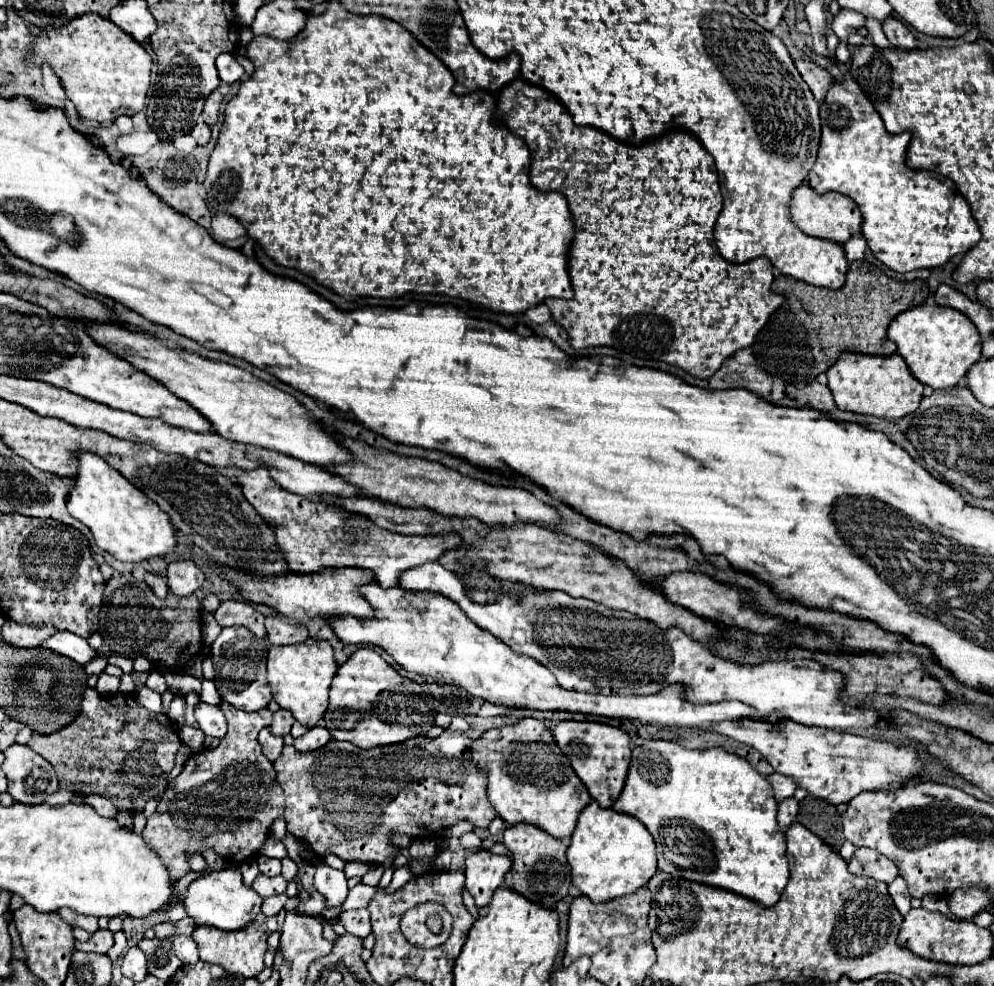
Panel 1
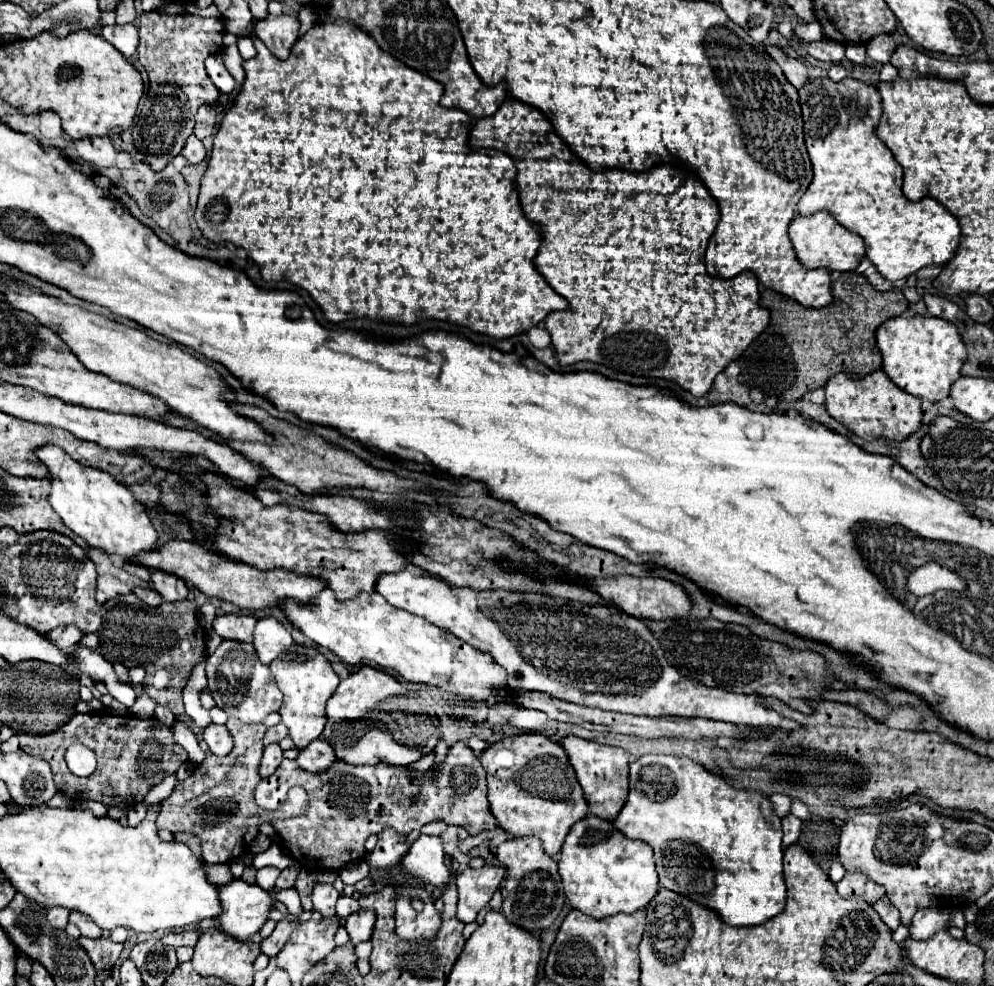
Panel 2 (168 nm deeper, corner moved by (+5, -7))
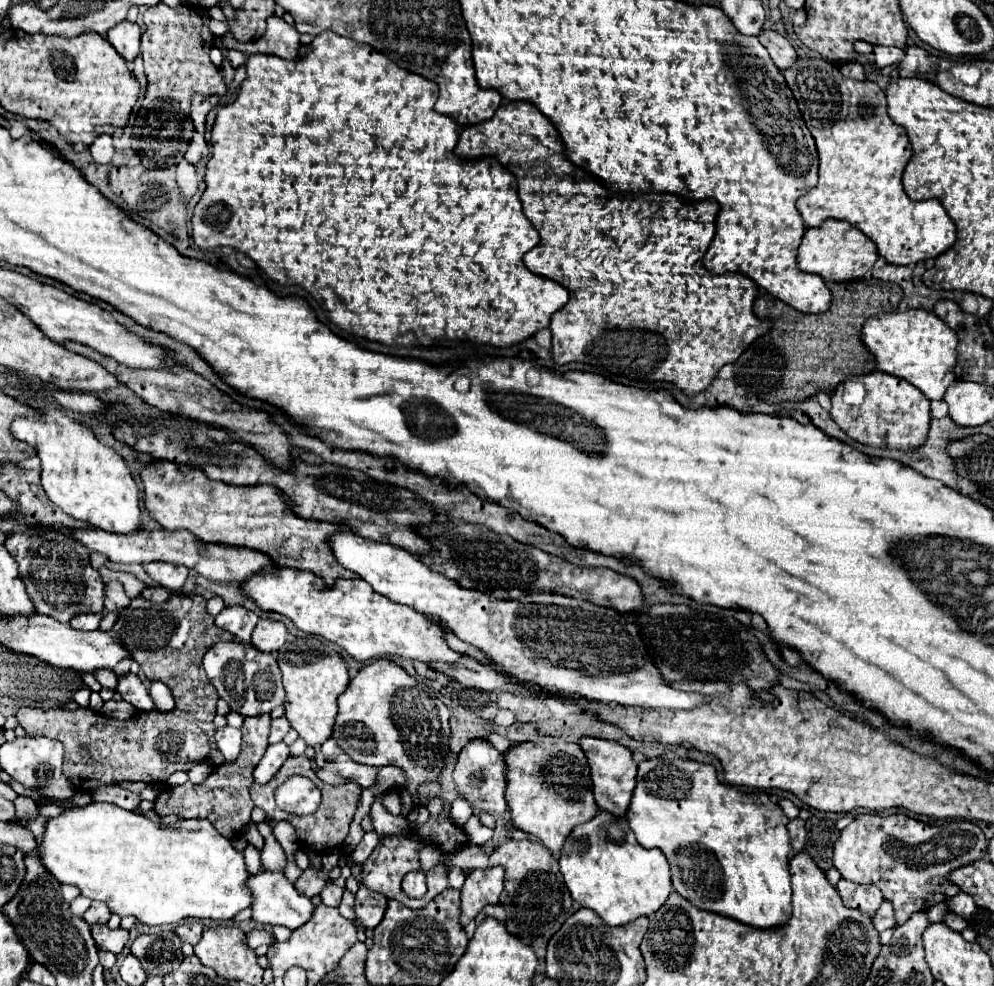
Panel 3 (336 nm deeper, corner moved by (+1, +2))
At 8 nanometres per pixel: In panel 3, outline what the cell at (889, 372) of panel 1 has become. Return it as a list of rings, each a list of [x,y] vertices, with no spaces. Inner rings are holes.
[[[872,372],[864,376],[864,386],[855,380],[846,380],[843,384],[843,400],[847,404],[842,402],[842,386],[838,386],[838,390],[832,394],[830,414],[838,428],[842,428],[852,440],[866,446],[896,450],[914,450],[926,442],[930,428],[930,400],[926,400],[918,388],[884,372]]]

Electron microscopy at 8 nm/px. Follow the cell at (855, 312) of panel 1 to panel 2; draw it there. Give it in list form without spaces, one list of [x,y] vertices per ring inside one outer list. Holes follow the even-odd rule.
[[[854,271],[842,273],[834,283],[834,301],[822,309],[806,309],[804,305],[798,305],[790,297],[782,297],[782,293],[774,293],[772,289],[764,289],[760,295],[760,305],[770,309],[770,325],[766,331],[754,339],[750,349],[742,353],[738,359],[738,365],[742,367],[738,379],[746,383],[748,387],[756,387],[764,391],[764,395],[776,395],[784,401],[796,401],[806,391],[824,387],[826,381],[840,371],[854,369],[854,375],[866,375],[882,367],[882,353],[876,347],[876,329],[892,317],[902,315],[908,309],[908,299],[904,297],[902,289],[892,291],[876,291],[864,275],[858,275]]]

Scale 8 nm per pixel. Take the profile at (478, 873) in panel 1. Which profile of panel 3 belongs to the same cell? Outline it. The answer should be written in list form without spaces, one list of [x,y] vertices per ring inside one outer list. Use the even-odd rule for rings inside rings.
[[[486,868],[486,870],[472,870],[466,876],[466,884],[462,888],[462,916],[460,924],[468,924],[474,920],[486,904],[500,904],[502,894],[502,880],[504,868]]]

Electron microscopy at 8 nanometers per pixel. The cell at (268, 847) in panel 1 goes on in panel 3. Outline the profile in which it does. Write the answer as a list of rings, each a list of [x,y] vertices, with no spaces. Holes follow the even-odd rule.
[[[92,802],[84,808],[66,808],[62,816],[48,820],[38,852],[46,870],[62,884],[74,884],[84,896],[106,902],[112,914],[120,918],[136,916],[148,926],[180,922],[184,918],[232,920],[240,910],[252,906],[252,892],[246,888],[250,872],[246,870],[244,856],[202,818],[164,826],[116,804]]]

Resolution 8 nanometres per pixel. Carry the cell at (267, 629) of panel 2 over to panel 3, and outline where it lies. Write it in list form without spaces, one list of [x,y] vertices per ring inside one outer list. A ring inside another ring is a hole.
[[[262,618],[252,632],[250,644],[254,648],[258,648],[260,652],[276,652],[284,646],[286,636],[288,636],[288,632],[286,632],[286,626],[282,622]]]

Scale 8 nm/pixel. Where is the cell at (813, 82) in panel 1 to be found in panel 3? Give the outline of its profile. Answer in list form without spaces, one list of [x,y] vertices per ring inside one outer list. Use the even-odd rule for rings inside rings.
[[[762,30],[762,32],[758,34],[758,40],[760,40],[760,44],[768,50],[770,58],[774,60],[774,64],[776,64],[780,70],[794,66],[798,54],[796,54],[796,50],[792,48],[792,44],[790,44],[782,34],[778,34],[778,32],[774,32],[774,30]]]

